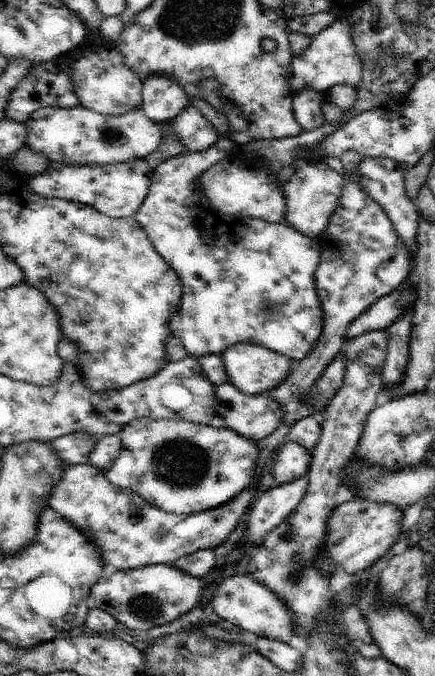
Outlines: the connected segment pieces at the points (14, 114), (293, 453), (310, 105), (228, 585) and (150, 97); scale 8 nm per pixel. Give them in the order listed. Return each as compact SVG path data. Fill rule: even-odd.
M59 57L53 61L40 63L32 68L32 72L20 80L20 84L10 94L8 102L8 118L20 124L26 124L32 112L46 107L72 108L80 105L80 100L74 92L72 84L71 65L66 57Z
M292 441L285 442L281 447L272 462L272 476L278 484L288 484L307 474L312 452Z
M304 86L300 94L293 97L293 111L296 122L306 132L314 132L324 126L325 118L322 104L330 103L329 92L323 93L312 90L312 86Z
M250 575L230 576L226 578L214 592L211 599L213 610L222 618L238 626L240 630L254 632L259 637L264 637L282 644L289 644L294 634L294 620L292 610L266 586L258 583Z
M148 76L143 82L141 96L141 109L144 110L146 118L150 118L152 122L158 122L158 124L174 120L176 116L182 114L182 110L186 106L191 106L190 99L186 96L184 88L178 82L174 82L172 78L168 78L168 76Z

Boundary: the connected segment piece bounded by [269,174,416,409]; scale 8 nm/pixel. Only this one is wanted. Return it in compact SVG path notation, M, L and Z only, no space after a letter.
M356 174L344 185L338 206L324 232L326 234L317 239L321 254L315 272L316 292L324 310L324 330L318 344L284 384L269 392L270 398L274 398L283 409L290 402L302 401L310 392L314 382L338 356L342 344L347 341L348 326L352 326L352 322L380 298L398 290L414 275L416 268L415 257L398 238L388 214L361 188Z

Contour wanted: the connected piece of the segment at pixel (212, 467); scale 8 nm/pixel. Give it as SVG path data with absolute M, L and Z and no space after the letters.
M135 418L118 433L122 448L118 458L102 474L118 488L130 489L139 494L152 506L174 514L198 514L217 506L226 505L242 490L255 488L256 460L258 444L255 440L244 438L238 432L224 429L218 425L204 425L192 421Z

